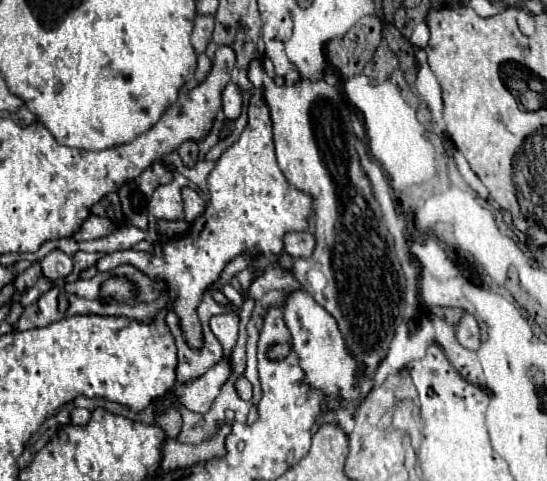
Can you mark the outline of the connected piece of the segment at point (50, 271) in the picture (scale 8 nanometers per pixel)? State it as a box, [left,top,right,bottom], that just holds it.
[41,250,73,280]

